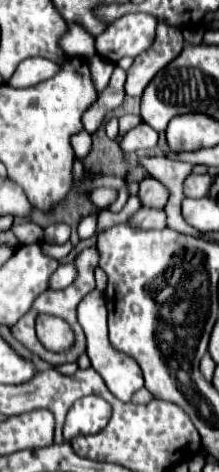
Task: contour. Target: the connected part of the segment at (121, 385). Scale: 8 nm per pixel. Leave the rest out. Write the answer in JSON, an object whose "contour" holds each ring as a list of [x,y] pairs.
{"contour":[[[93,290],[91,294],[87,294],[81,304],[79,304],[79,324],[85,330],[87,336],[87,356],[91,358],[91,366],[101,374],[101,378],[105,380],[107,388],[123,402],[131,400],[131,396],[143,388],[143,374],[141,368],[137,366],[137,362],[127,356],[121,354],[119,350],[115,350],[109,342],[109,334],[107,334],[107,308],[105,308],[105,298],[99,290]]]}

